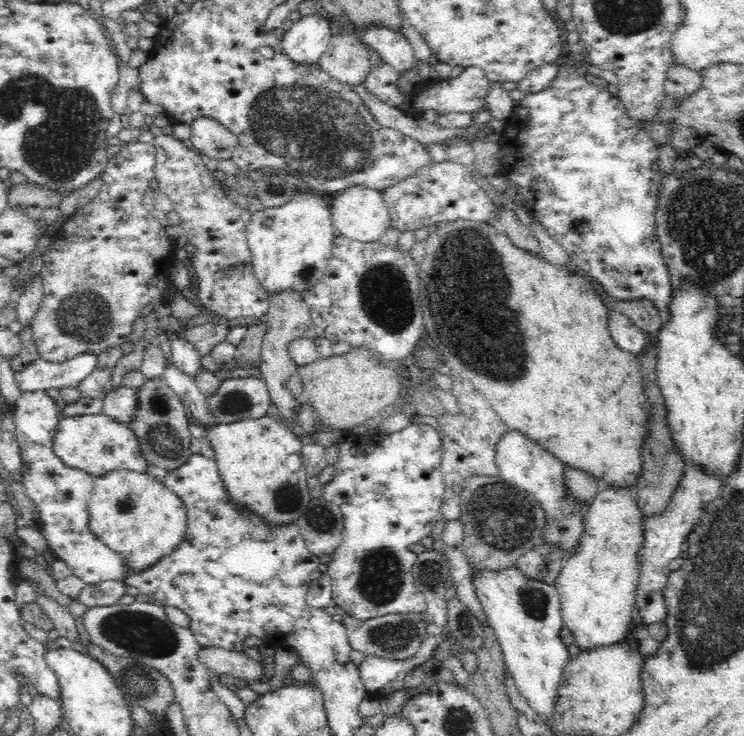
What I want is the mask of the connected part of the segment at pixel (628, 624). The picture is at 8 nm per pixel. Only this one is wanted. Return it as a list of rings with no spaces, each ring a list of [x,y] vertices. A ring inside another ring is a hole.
[[[604,488],[586,506],[584,513],[584,536],[578,546],[570,550],[564,566],[555,582],[562,605],[562,621],[572,633],[581,652],[589,652],[604,646],[614,646],[628,638],[637,622],[636,592],[639,581],[639,550],[643,547],[643,514],[637,503],[636,488]]]

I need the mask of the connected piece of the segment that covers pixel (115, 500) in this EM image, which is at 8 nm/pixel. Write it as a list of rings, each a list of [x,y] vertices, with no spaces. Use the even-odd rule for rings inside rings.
[[[112,470],[94,481],[89,500],[89,527],[94,536],[125,558],[127,576],[140,574],[184,542],[187,512],[162,481],[146,472]]]

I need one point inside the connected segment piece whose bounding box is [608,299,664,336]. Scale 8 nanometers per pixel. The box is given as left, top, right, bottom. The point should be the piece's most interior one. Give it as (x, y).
(642, 312)

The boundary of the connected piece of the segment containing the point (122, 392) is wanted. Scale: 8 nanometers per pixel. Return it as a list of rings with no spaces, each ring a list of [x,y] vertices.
[[[120,385],[113,388],[103,399],[103,413],[114,422],[128,425],[136,418],[138,393],[133,388]]]

